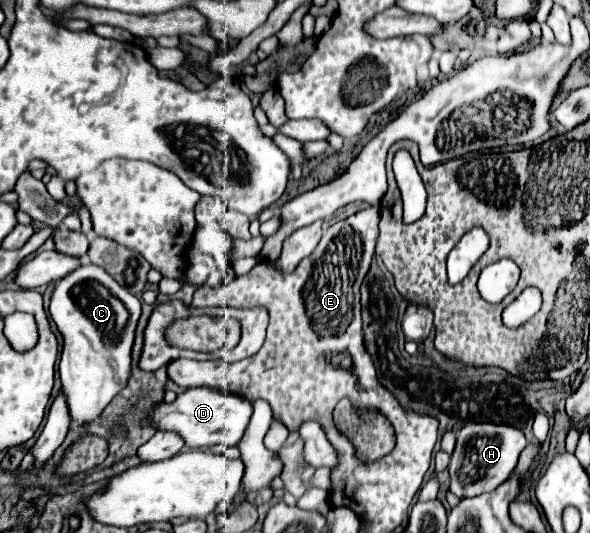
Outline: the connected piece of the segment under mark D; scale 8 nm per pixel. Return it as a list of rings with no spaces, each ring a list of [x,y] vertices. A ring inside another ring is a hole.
[[[189,388],[181,394],[177,394],[175,402],[161,402],[157,404],[149,418],[151,418],[151,426],[157,430],[169,430],[179,434],[185,444],[189,448],[205,448],[205,446],[213,446],[213,444],[225,444],[225,446],[235,446],[247,424],[249,424],[249,416],[253,414],[251,402],[241,398],[241,396],[233,396],[229,392],[223,392],[219,388]]]

